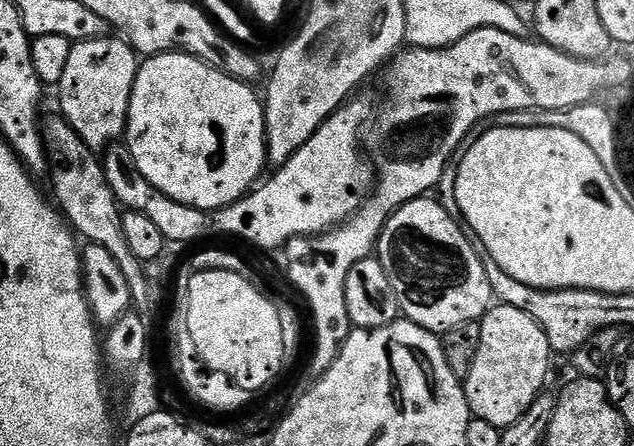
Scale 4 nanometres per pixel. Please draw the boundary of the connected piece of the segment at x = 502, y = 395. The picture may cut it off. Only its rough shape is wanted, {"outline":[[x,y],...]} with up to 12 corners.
{"outline":[[518,308],[480,319],[464,395],[503,428],[540,397],[554,355]]}

